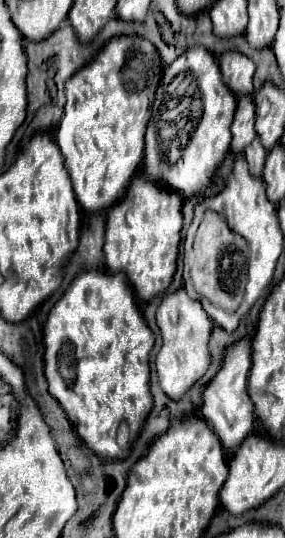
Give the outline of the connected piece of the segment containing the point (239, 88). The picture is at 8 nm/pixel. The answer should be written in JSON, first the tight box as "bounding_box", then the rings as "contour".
{"bounding_box":[217,52,255,96],"contour":[[[225,52],[221,56],[217,56],[225,84],[237,94],[245,94],[251,96],[253,94],[253,76],[255,76],[255,64],[237,52]]]}

